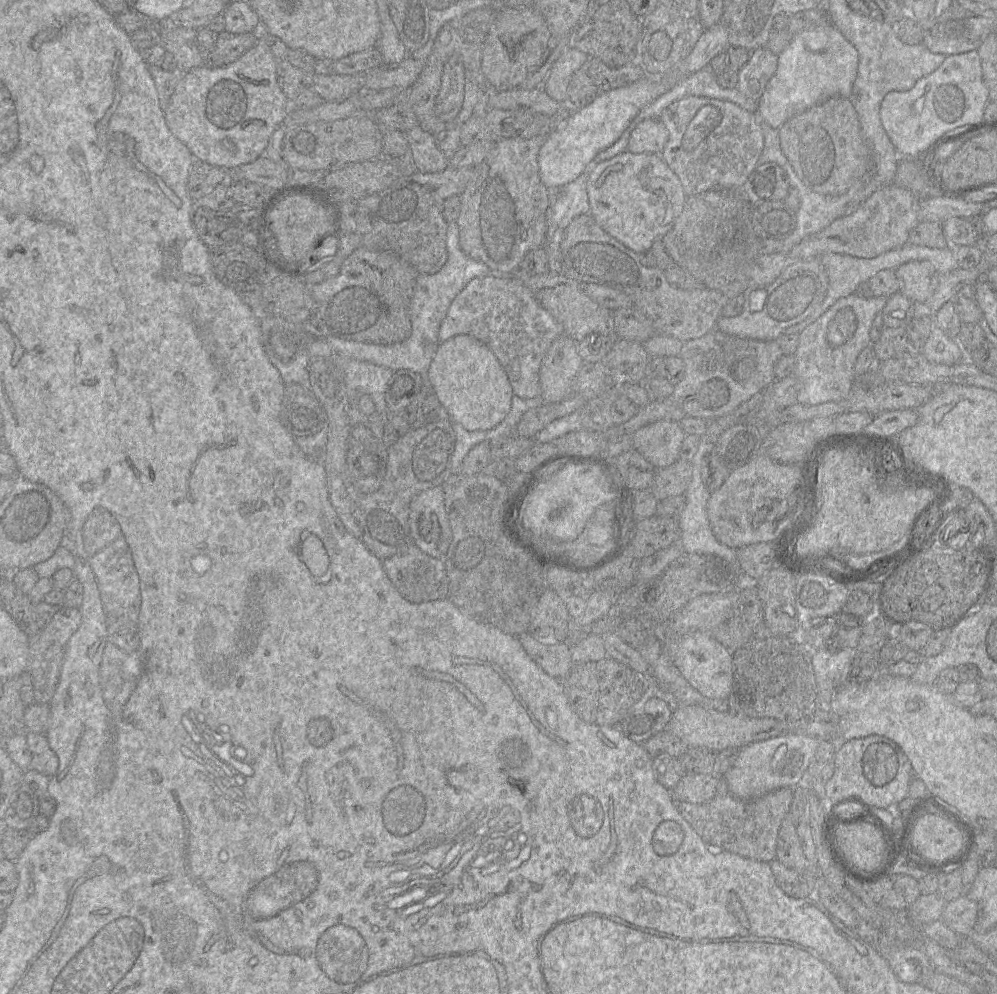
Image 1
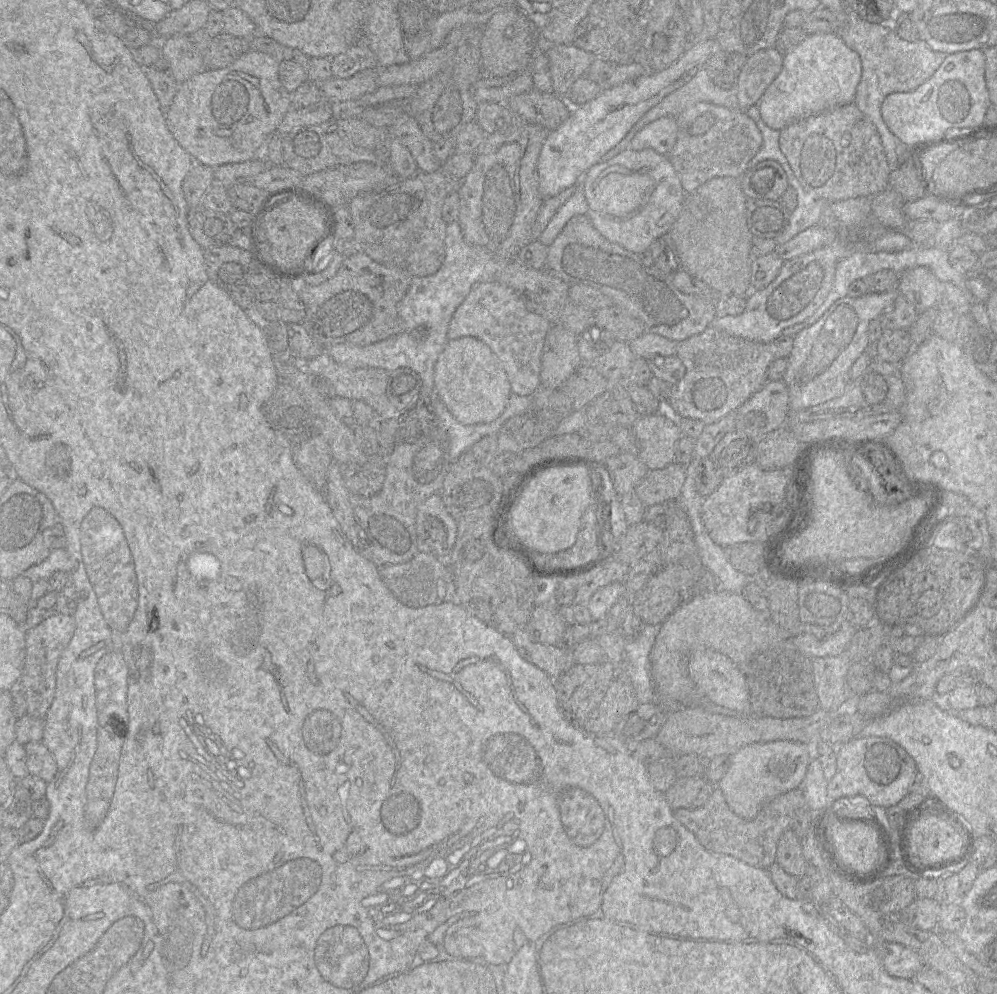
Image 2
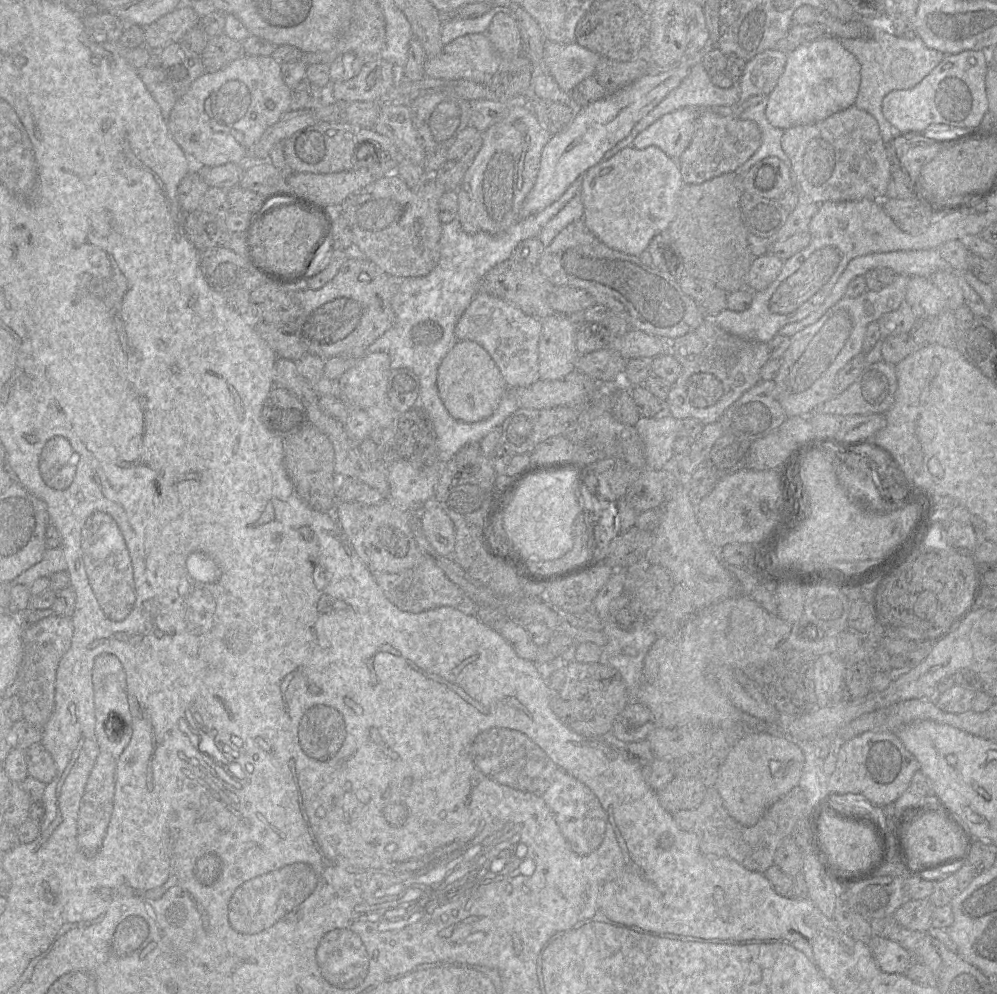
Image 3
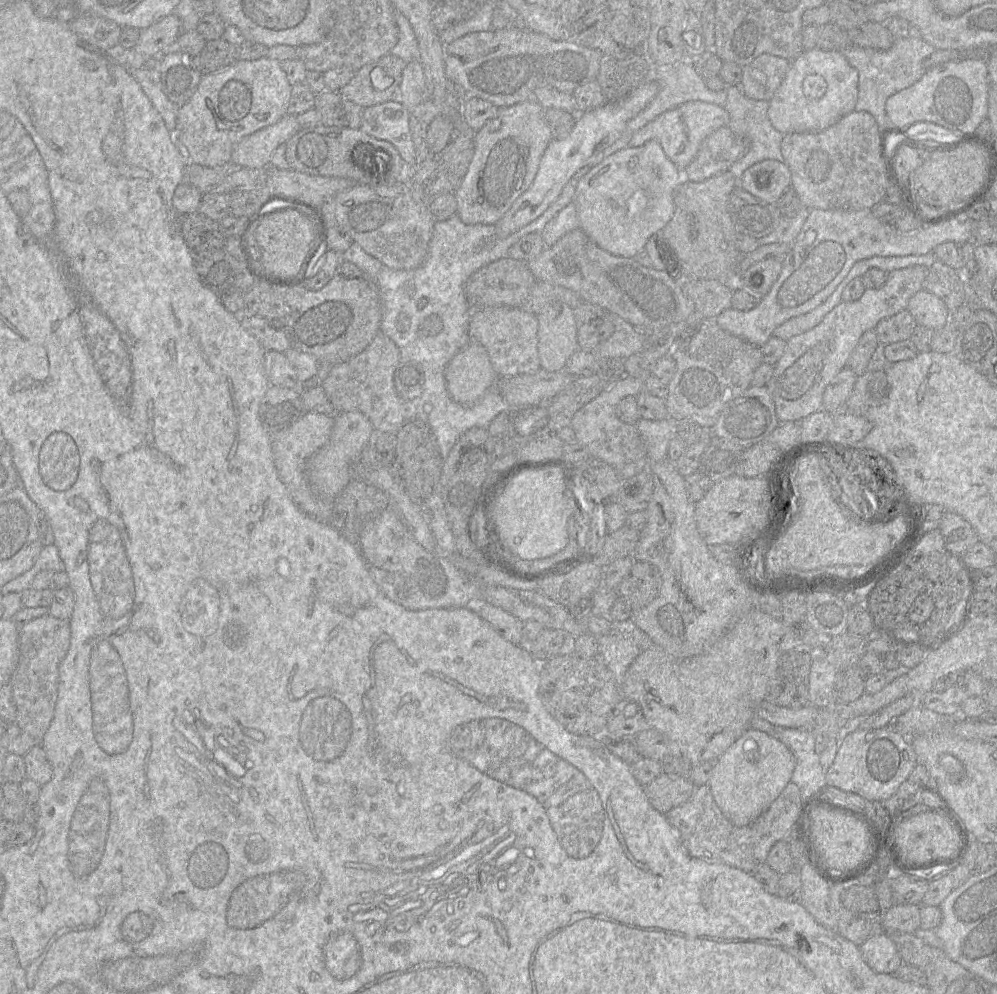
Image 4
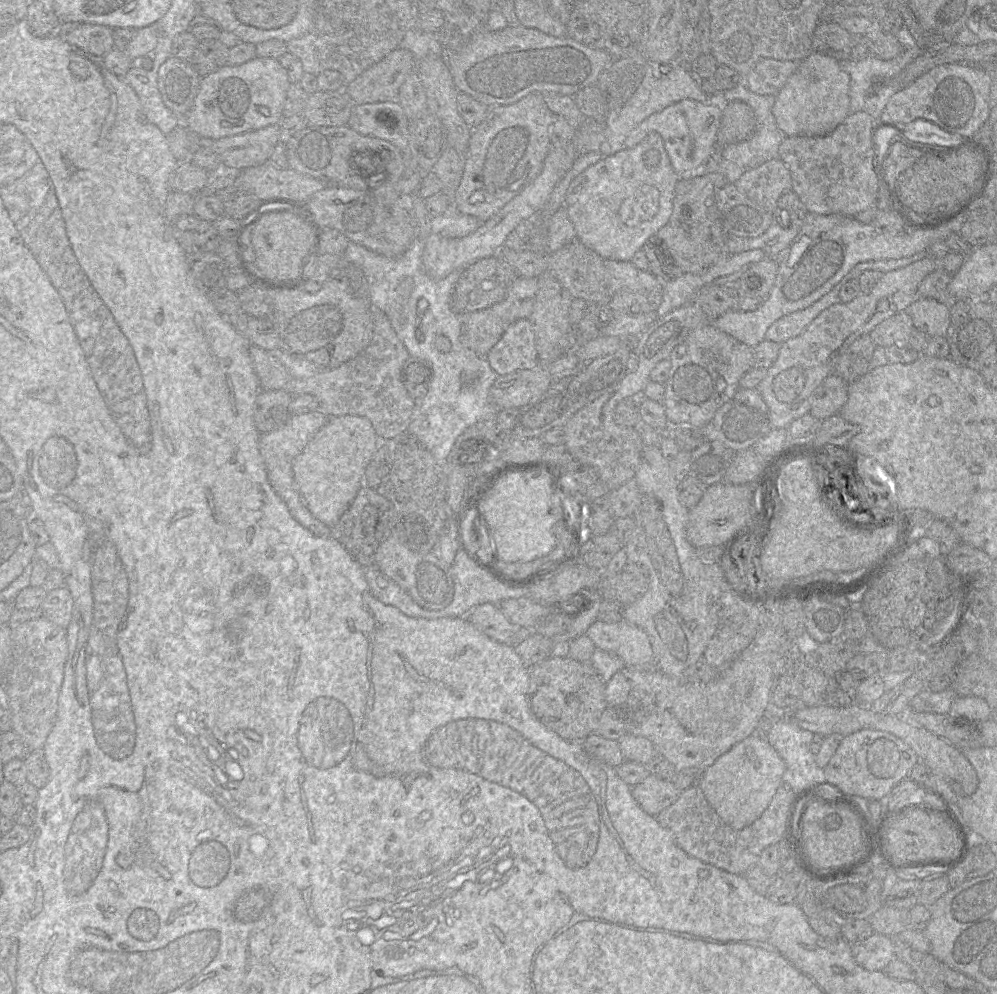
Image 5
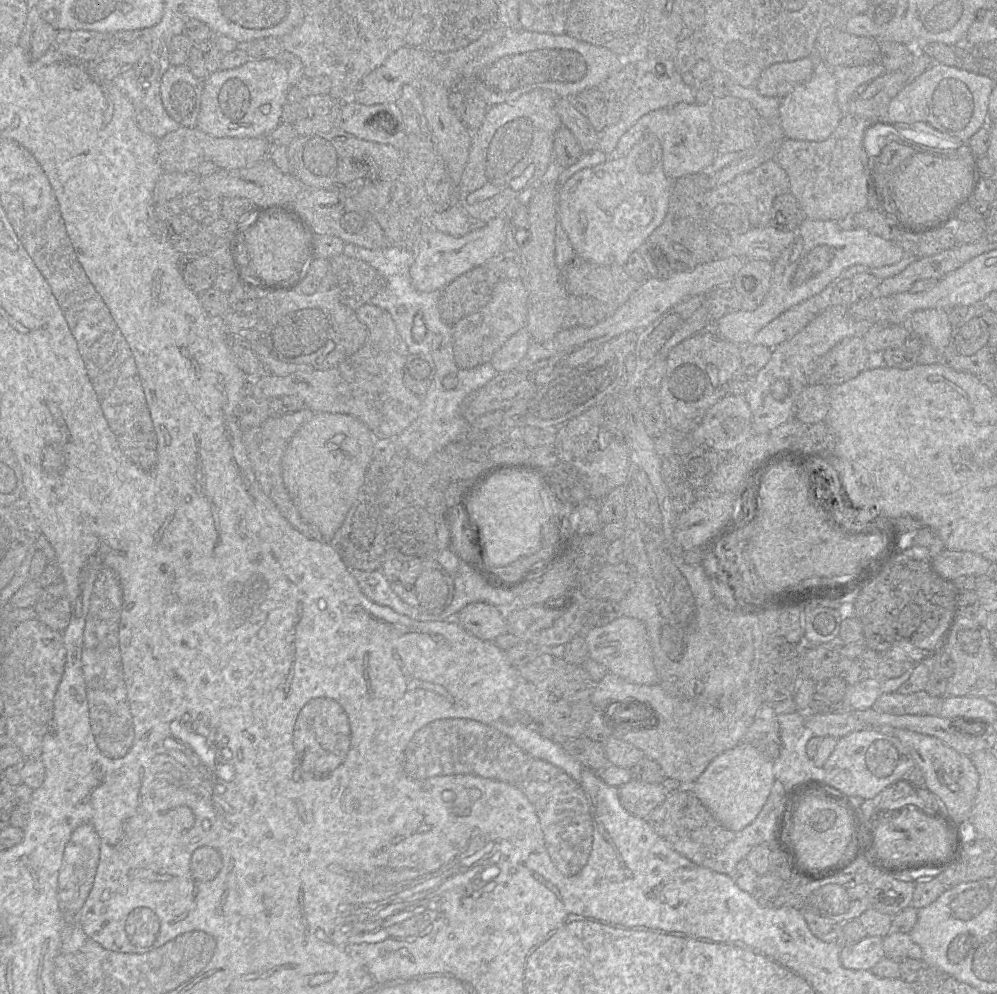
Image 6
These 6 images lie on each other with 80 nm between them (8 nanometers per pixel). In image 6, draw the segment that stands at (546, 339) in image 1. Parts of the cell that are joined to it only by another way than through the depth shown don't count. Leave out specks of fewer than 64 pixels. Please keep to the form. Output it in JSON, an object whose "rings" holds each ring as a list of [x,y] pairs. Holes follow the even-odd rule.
{"rings":[[[526,328],[512,335],[492,356],[490,363],[497,373],[514,371],[525,357],[531,336]]]}

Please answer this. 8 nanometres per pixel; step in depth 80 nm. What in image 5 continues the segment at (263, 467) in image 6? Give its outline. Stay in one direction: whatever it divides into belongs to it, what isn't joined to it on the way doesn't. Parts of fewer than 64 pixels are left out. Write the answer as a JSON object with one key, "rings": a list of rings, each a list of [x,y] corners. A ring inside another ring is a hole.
{"rings":[[[321,411],[291,415],[286,424],[280,429],[268,433],[260,433],[259,436],[259,450],[272,488],[285,502],[292,517],[313,535],[320,538],[329,538],[331,528],[313,517],[307,510],[296,487],[292,463],[294,458],[302,452],[308,442],[327,423],[328,419],[329,416]]]}

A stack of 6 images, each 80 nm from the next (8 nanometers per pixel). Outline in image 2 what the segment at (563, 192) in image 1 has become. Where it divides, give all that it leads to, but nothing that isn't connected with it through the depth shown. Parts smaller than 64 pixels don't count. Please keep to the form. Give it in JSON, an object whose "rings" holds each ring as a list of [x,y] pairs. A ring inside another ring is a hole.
{"rings":[[[582,180],[577,184],[573,195],[558,209],[539,237],[540,242],[549,247],[567,222],[576,215],[585,215],[589,210]]]}

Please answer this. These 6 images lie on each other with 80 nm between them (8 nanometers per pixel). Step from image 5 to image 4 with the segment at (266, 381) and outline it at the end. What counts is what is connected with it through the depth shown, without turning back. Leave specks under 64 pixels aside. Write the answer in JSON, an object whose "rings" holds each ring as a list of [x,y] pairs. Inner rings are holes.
{"rings":[[[266,351],[264,370],[270,385],[289,388],[299,395],[303,392],[303,383],[298,380],[295,368],[283,353]]]}

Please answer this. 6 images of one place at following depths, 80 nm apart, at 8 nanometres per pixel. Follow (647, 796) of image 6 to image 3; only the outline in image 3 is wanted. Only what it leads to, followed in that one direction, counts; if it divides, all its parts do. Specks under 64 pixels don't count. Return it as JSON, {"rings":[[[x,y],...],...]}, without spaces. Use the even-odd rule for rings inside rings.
{"rings":[[[674,776],[661,790],[656,791],[660,805],[671,814],[679,810],[691,810],[700,805],[707,787],[698,777]]]}

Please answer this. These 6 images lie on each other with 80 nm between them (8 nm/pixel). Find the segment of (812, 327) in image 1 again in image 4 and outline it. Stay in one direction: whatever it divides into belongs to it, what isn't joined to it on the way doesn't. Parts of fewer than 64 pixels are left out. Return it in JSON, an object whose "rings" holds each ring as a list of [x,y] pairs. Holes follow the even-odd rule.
{"rings":[[[914,265],[888,272],[886,282],[880,288],[865,289],[856,301],[841,301],[818,325],[786,342],[785,351],[774,365],[773,376],[766,385],[779,423],[800,422],[822,409],[827,385],[846,366],[862,334],[867,330],[874,330],[883,318],[907,309],[910,298],[923,289],[928,269]]]}

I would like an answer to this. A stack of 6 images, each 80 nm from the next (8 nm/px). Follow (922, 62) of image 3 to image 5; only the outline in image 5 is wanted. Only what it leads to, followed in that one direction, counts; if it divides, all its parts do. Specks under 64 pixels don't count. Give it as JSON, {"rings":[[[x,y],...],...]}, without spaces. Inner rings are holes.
{"rings":[[[904,42],[902,52],[891,60],[869,56],[861,61],[842,60],[840,67],[850,76],[850,112],[863,111],[872,116],[878,123],[885,120],[885,108],[889,98],[900,91],[898,75],[921,53],[922,49],[911,42]]]}

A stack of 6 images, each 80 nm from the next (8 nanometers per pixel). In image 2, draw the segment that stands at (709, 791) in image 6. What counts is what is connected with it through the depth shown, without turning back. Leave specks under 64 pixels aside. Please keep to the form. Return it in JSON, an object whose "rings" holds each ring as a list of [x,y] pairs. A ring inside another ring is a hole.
{"rings":[[[774,740],[752,743],[730,756],[730,766],[717,783],[730,809],[745,820],[755,818],[764,804],[798,788],[810,763],[809,746],[801,742]]]}

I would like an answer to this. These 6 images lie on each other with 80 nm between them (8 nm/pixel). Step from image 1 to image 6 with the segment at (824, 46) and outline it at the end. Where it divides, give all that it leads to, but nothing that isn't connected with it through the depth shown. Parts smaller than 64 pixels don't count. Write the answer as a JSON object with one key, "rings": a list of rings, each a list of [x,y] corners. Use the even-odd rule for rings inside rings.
{"rings":[[[823,61],[816,64],[810,79],[781,99],[779,115],[785,137],[815,142],[826,140],[844,116],[837,103],[836,90],[832,69]]]}

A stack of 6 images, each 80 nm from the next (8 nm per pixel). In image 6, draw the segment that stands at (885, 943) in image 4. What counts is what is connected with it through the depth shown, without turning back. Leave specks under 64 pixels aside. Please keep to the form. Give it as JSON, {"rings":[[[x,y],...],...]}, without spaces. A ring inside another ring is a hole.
{"rings":[[[866,936],[855,943],[846,943],[840,950],[840,961],[847,969],[871,970],[885,957],[883,937]]]}

